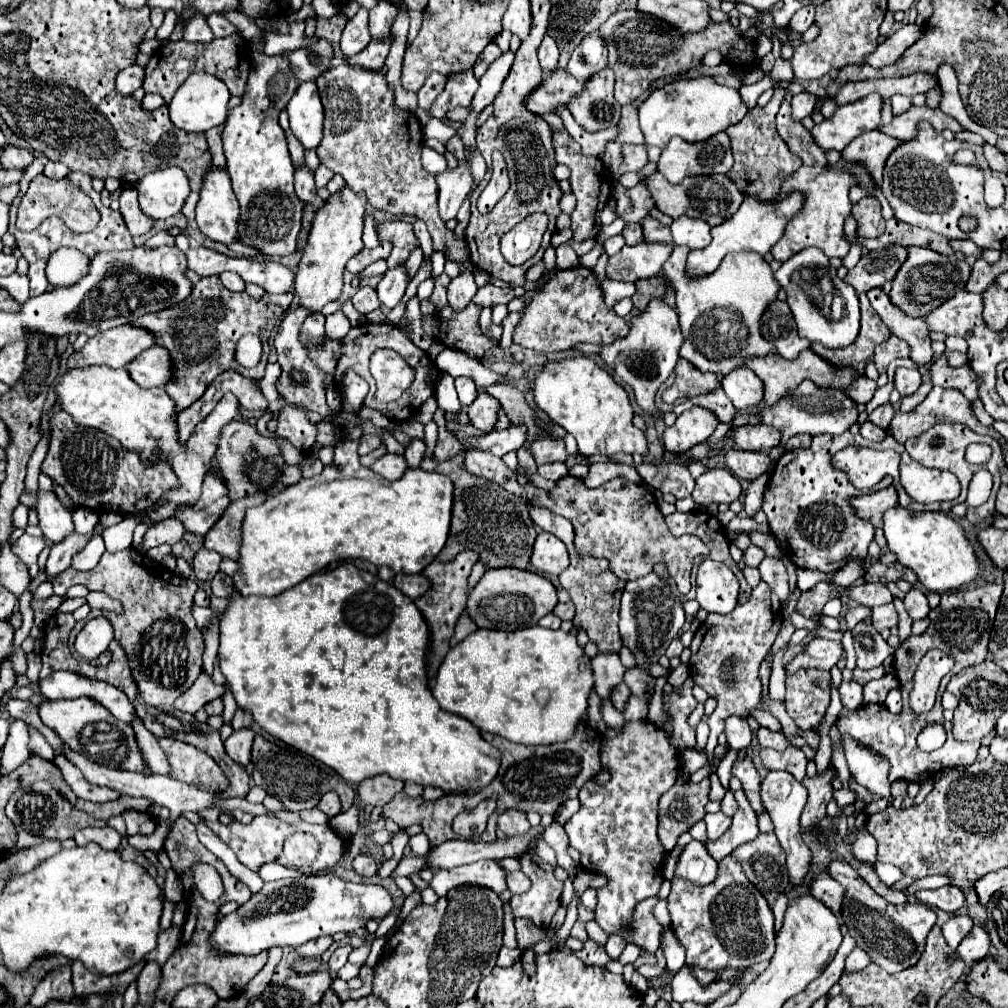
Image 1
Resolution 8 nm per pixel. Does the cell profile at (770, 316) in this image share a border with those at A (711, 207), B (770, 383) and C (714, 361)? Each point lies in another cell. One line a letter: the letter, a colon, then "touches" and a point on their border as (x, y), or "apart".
A: apart
B: touches (795, 357)
C: touches (762, 330)

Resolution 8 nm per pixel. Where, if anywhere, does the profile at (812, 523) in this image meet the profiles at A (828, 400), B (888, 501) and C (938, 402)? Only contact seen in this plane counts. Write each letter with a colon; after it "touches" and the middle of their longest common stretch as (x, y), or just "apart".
A: touches (830, 434)
B: touches (861, 495)
C: touches (896, 438)

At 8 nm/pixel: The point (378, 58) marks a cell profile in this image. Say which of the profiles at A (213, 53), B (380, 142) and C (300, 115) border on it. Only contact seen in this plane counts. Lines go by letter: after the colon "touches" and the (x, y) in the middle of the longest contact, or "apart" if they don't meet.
A: apart
B: touches (363, 67)
C: apart

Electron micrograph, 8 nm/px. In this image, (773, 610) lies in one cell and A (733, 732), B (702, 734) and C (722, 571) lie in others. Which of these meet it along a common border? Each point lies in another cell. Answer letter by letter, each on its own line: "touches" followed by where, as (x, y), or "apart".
A: touches (729, 717)
B: touches (708, 734)
C: touches (725, 613)

